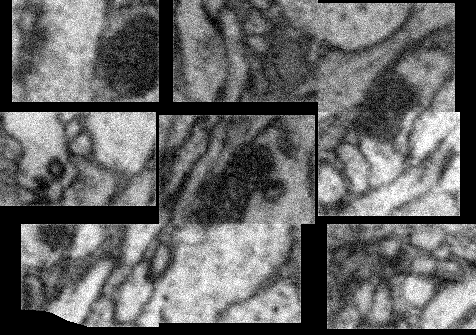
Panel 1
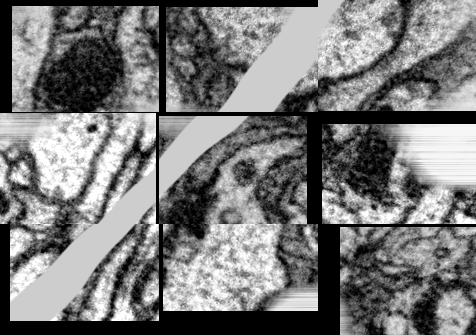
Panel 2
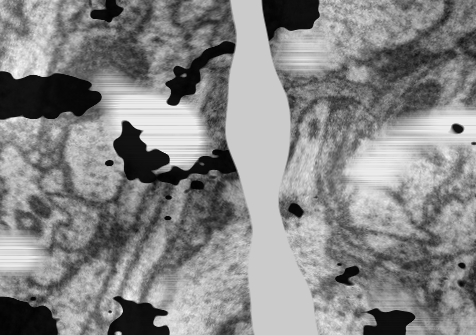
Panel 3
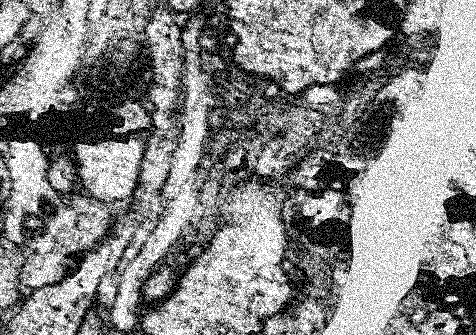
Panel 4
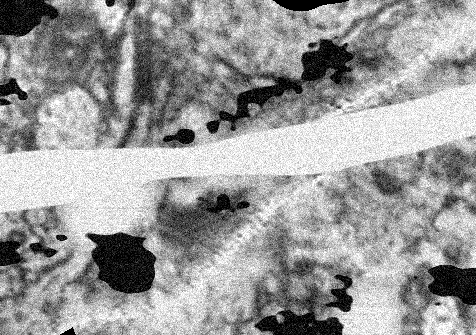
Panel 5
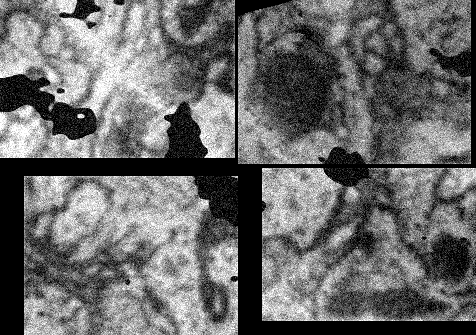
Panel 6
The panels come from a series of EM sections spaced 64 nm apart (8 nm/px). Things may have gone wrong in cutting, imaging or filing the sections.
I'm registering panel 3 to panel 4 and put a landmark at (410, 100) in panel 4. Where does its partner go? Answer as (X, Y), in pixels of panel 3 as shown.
(450, 88)

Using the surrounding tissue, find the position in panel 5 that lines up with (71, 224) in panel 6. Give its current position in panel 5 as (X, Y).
(304, 224)

